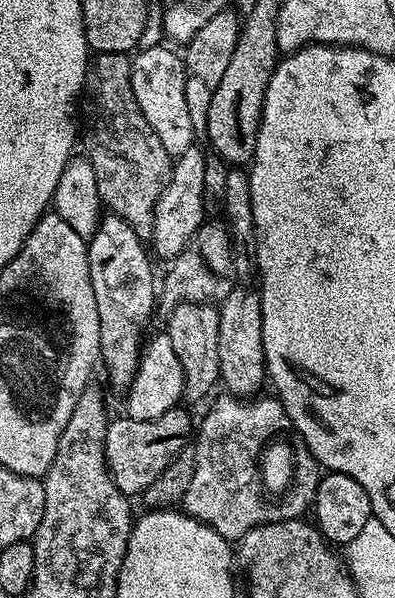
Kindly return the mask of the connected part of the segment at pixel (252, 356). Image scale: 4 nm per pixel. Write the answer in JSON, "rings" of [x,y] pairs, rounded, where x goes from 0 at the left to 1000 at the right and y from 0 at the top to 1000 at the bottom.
{"rings":[[[595,478],[552,510],[554,518],[554,632],[587,662],[635,666],[671,642],[676,600],[666,590],[666,547],[656,490],[643,480]]]}

